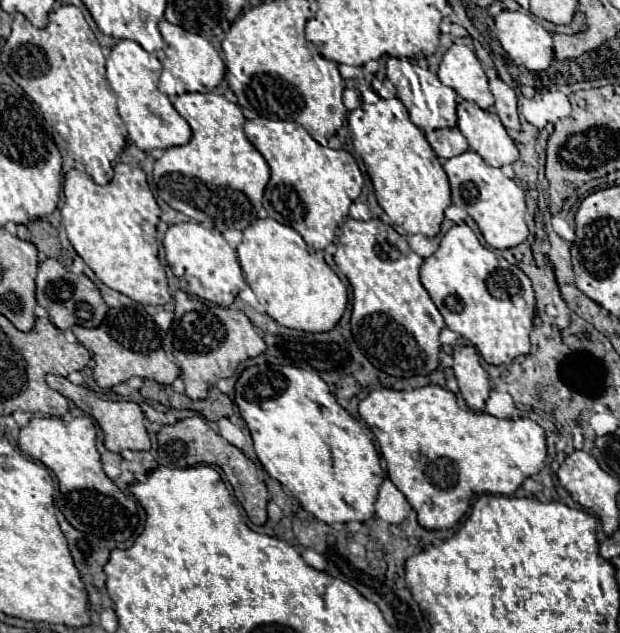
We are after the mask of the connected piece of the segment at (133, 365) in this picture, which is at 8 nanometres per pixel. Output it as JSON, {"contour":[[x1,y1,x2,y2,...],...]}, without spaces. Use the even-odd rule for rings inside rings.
{"contour":[[143,305,109,309,105,321,99,327,85,329,75,325,71,331,75,333,77,341,93,353,93,379,99,387,115,387,135,375,141,379,153,379,161,385,171,385,179,377,179,367,165,355,157,335,157,325]]}

